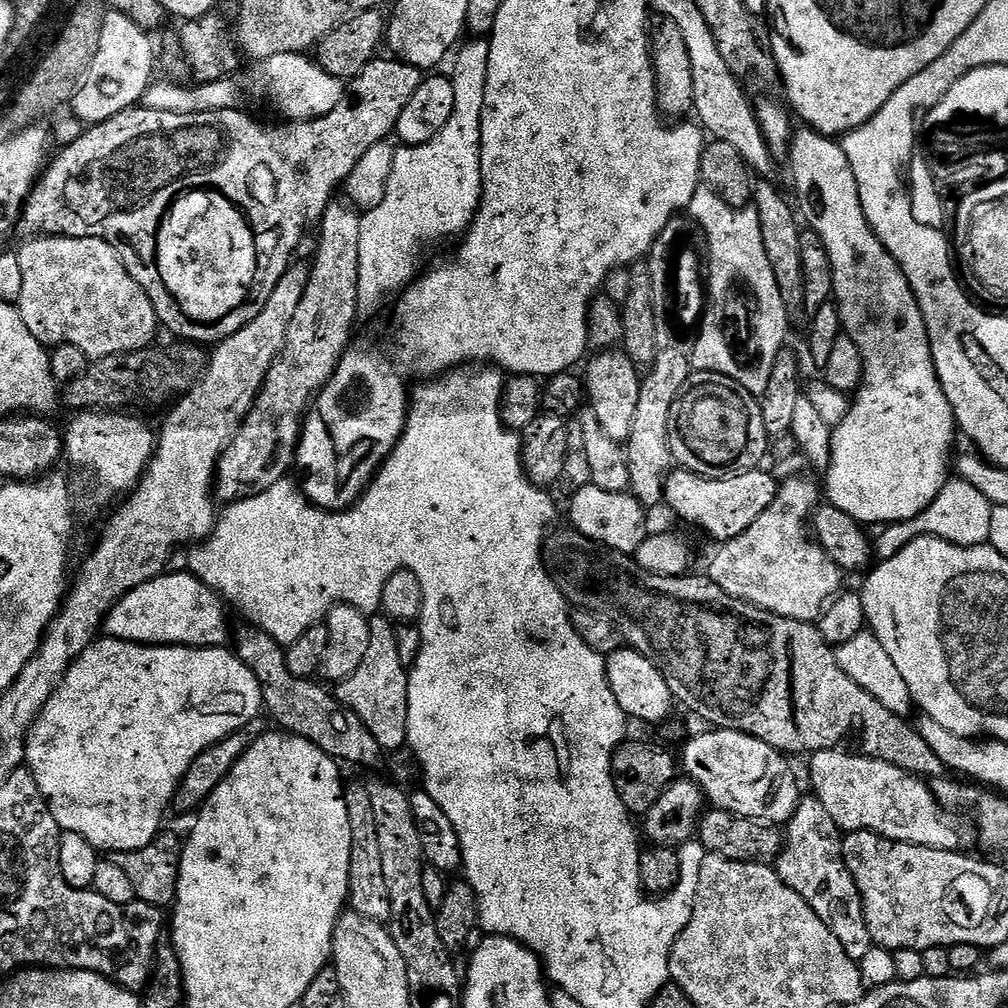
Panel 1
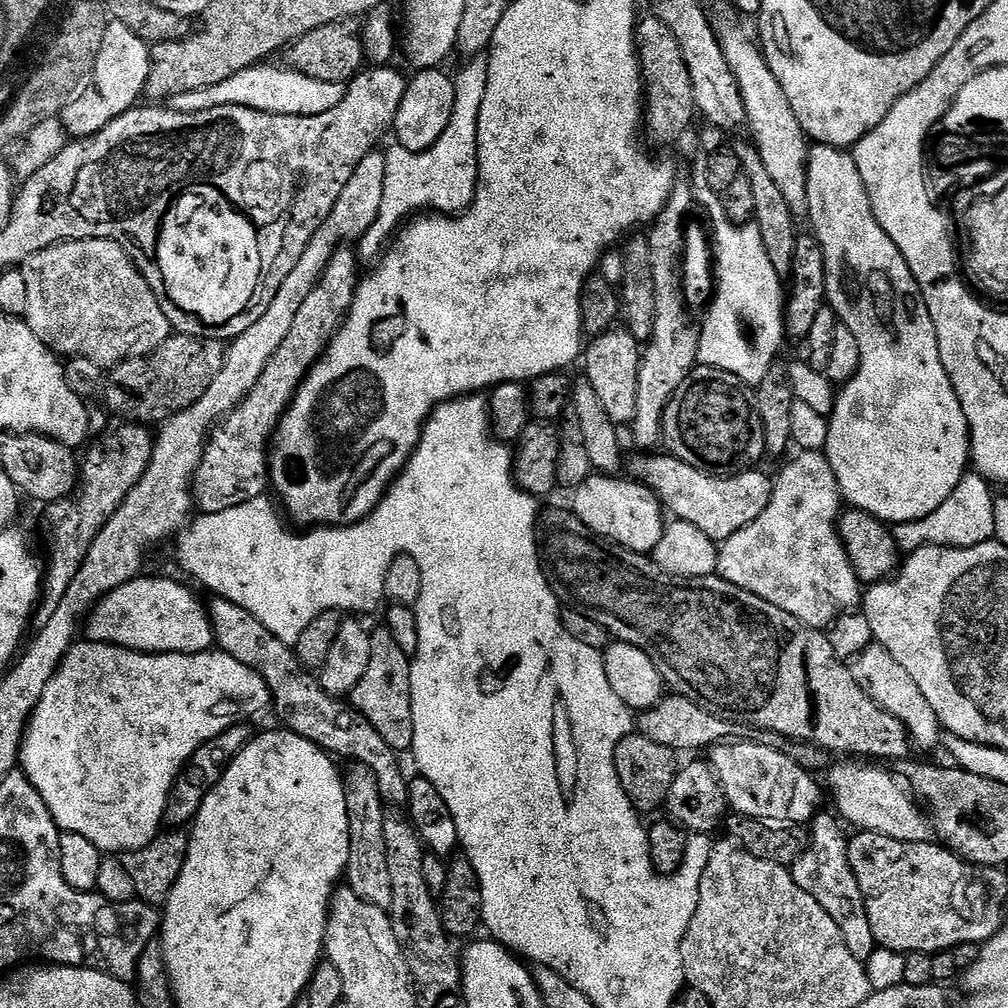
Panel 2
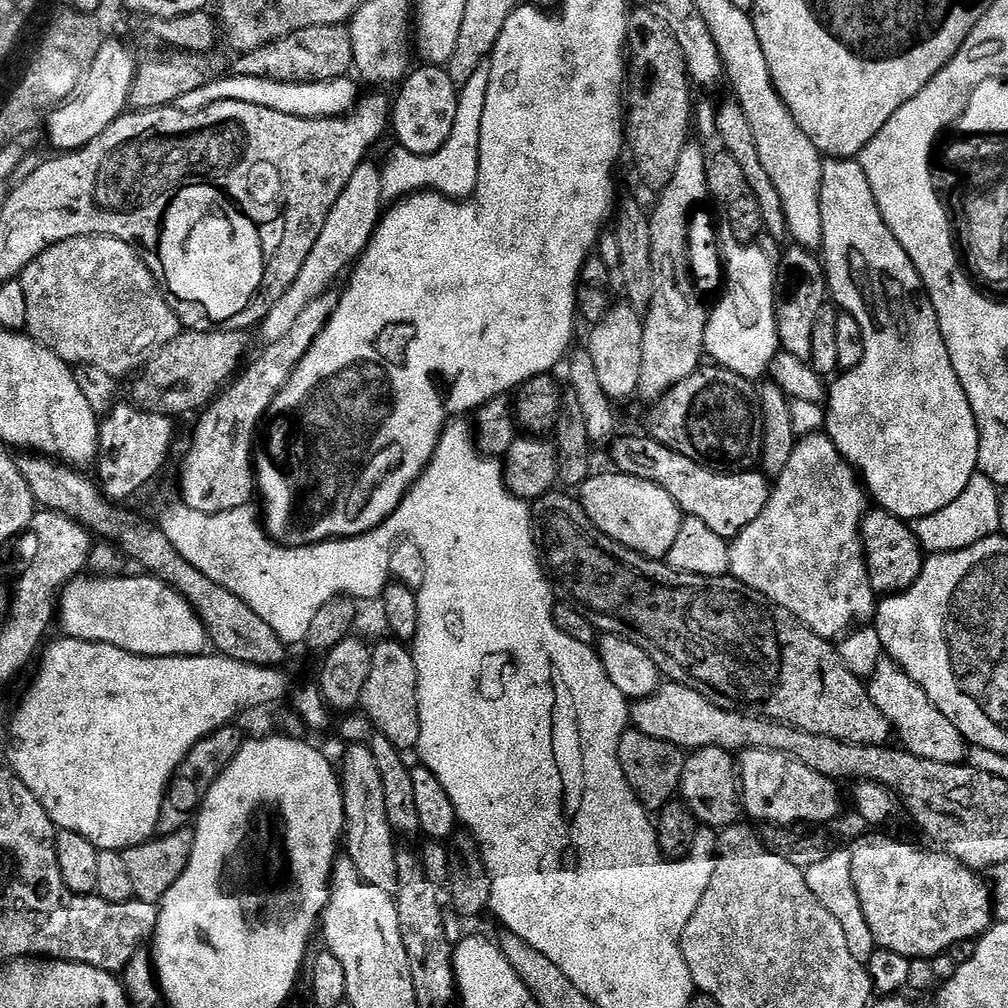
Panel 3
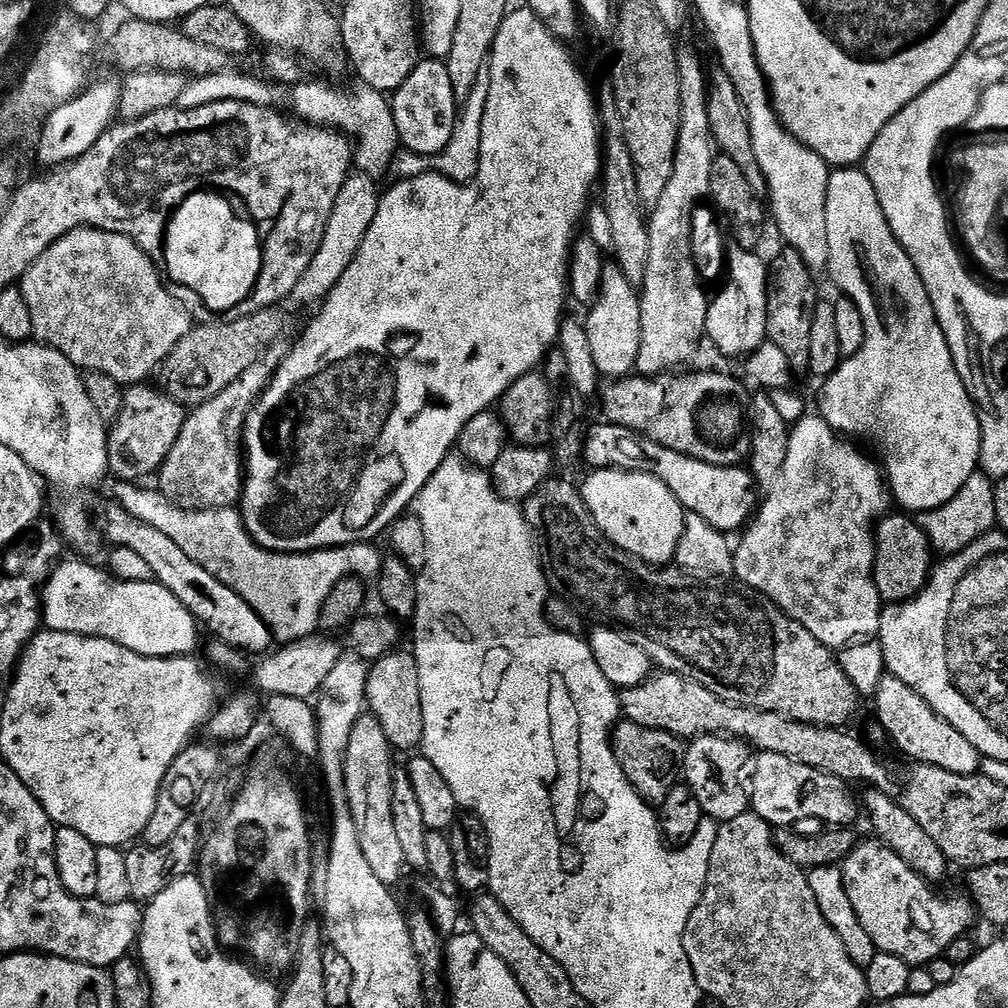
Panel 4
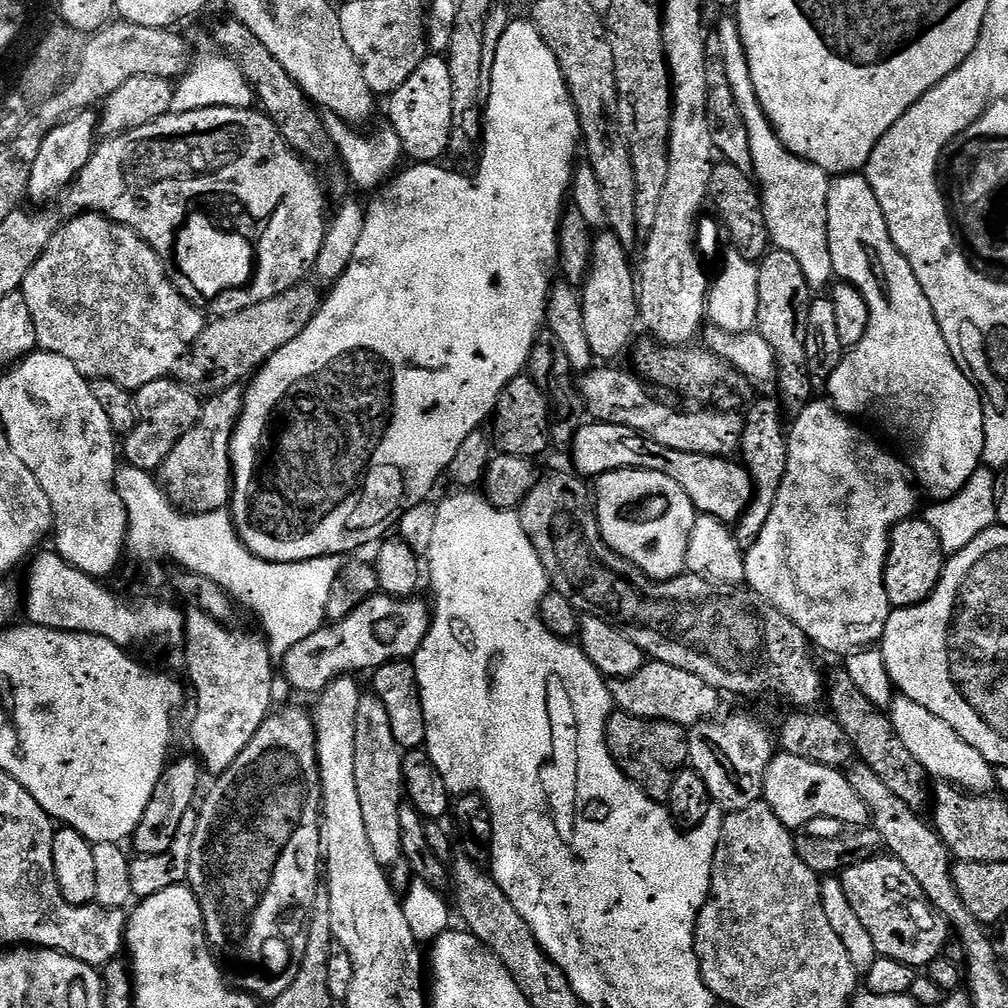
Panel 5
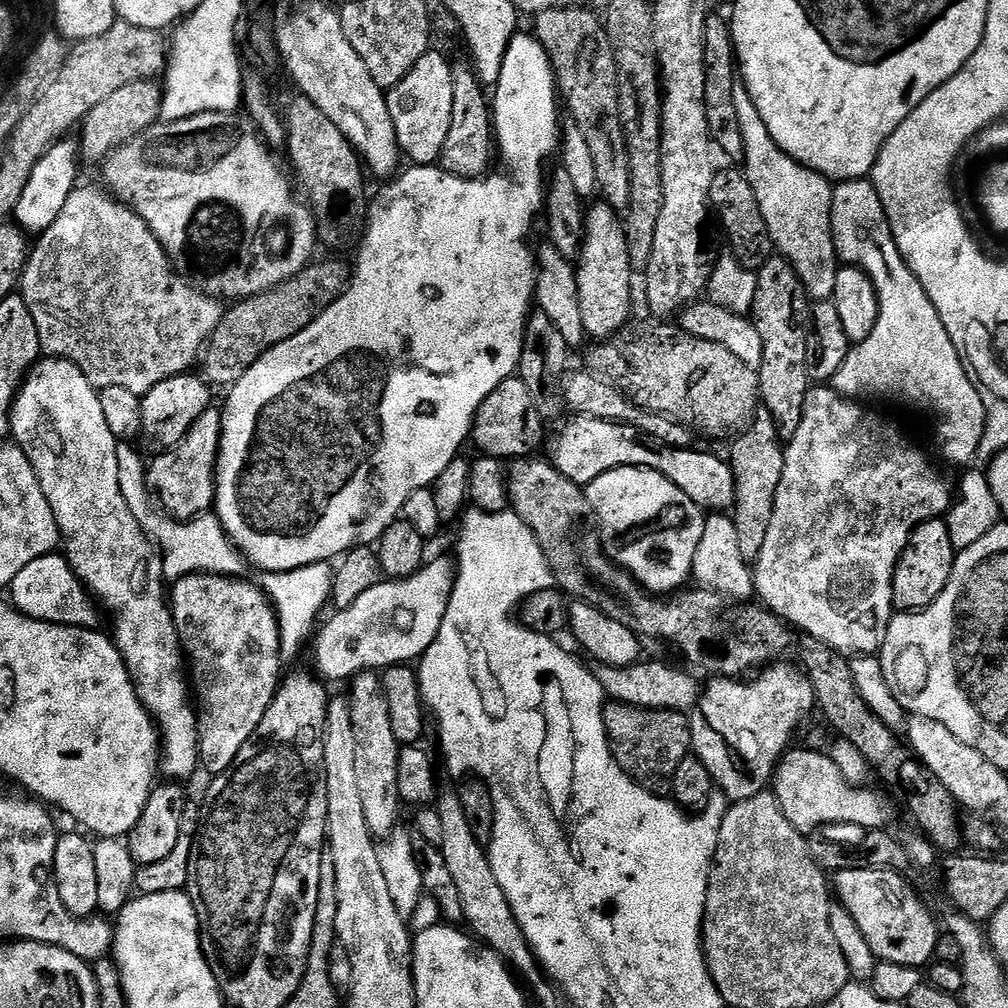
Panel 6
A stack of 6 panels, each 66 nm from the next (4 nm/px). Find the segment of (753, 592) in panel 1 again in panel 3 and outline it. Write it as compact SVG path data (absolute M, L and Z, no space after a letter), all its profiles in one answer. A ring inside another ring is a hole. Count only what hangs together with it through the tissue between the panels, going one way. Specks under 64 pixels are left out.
M826 434L805 436L797 443L794 454L790 454L790 462L786 462L786 470L782 470L782 474L775 477L768 494L766 510L762 510L762 514L758 514L758 518L754 518L754 522L750 522L750 526L746 526L746 530L742 530L731 541L728 571L735 580L742 581L752 591L770 598L770 602L774 602L785 608L790 614L794 614L794 618L802 621L814 635L829 642L835 641L837 638L843 637L849 630L855 629L857 626L867 625L876 614L878 594L870 586L868 567L864 561L864 543L860 540L860 524L864 521L864 514L869 511L869 508L870 500L860 477L842 458L842 454L838 454L832 439Z

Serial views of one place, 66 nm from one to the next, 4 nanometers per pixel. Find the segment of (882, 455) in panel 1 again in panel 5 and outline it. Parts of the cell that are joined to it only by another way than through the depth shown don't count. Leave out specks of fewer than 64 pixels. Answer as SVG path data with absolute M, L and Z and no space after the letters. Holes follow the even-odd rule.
M849 174L847 176L835 177L828 185L828 197L826 198L826 218L828 219L828 241L830 242L830 258L832 259L832 271L843 283L852 284L866 298L866 306L870 310L870 322L866 330L866 338L858 342L845 351L844 359L830 374L826 381L828 393L827 399L836 411L841 412L849 418L860 418L856 416L873 416L876 420L881 420L884 424L889 424L892 428L897 428L902 435L908 439L908 444L912 447L912 464L910 460L910 472L915 483L921 489L925 488L929 492L931 499L936 502L949 500L953 495L960 492L966 486L971 475L979 470L984 458L984 397L980 394L980 389L971 380L968 373L961 368L960 363L952 357L950 346L946 346L946 338L942 338L942 330L938 326L938 318L934 318L934 310L930 310L930 298L926 298L922 285L918 283L918 278L914 278L914 270L910 270L910 262L894 246L890 238L890 230L886 226L886 214L882 214L882 206L878 206L878 198L874 198L874 190L870 186L867 175Z

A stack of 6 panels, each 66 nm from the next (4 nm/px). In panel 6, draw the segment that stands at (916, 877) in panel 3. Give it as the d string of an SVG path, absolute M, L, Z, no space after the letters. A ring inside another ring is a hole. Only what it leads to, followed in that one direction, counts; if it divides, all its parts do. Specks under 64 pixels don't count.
M894 869L842 870L834 876L834 896L862 930L877 961L898 962L898 966L923 969L933 963L936 944L942 935L938 920L908 885L904 872Z

